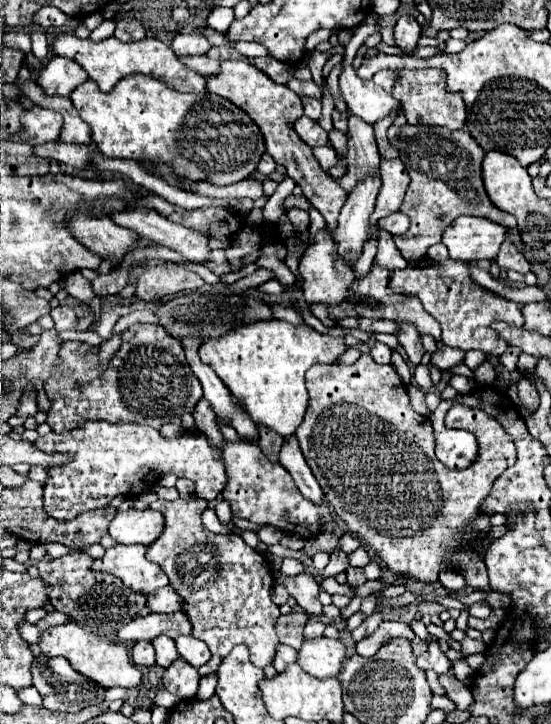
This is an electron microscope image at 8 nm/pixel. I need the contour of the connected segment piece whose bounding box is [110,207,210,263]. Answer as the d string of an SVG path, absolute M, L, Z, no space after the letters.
M138 207L136 211L120 211L110 217L114 219L116 225L132 229L138 235L144 235L150 241L180 253L188 261L194 261L194 263L208 261L210 249L208 249L208 241L204 239L204 235L200 235L188 227L176 225L176 223L156 215L156 211Z

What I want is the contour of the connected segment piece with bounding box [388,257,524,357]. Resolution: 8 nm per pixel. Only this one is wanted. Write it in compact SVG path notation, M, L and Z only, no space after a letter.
M424 257L422 261L408 263L408 267L404 271L396 271L396 275L392 275L388 285L394 293L418 297L420 303L424 305L424 309L440 323L442 343L462 349L462 351L478 349L486 355L500 357L508 349L508 343L490 325L494 321L506 321L508 325L514 325L514 327L524 325L524 315L522 315L518 303L508 301L508 299L480 287L478 283L474 283L470 279L466 263L460 263L460 261L436 263L436 261L430 261L428 257Z

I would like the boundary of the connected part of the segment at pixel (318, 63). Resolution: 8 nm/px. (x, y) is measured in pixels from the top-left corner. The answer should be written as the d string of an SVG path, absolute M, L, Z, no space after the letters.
M312 51L310 53L310 61L308 61L308 67L312 71L312 81L322 89L324 87L324 77L322 77L322 67L326 65L330 53L318 53L318 51Z

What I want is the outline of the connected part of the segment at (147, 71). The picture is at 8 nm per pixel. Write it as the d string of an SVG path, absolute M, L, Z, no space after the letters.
M62 35L54 41L54 53L62 55L62 57L70 57L78 65L82 65L86 69L86 73L90 75L90 79L94 79L102 91L112 91L120 79L134 75L134 73L156 77L156 79L164 81L168 87L174 87L176 79L184 79L190 71L188 67L184 67L178 61L174 51L156 37L146 37L146 39L136 41L136 43L120 43L116 37L110 37L110 39L104 39L100 43L94 43L90 39L78 39L74 35Z

